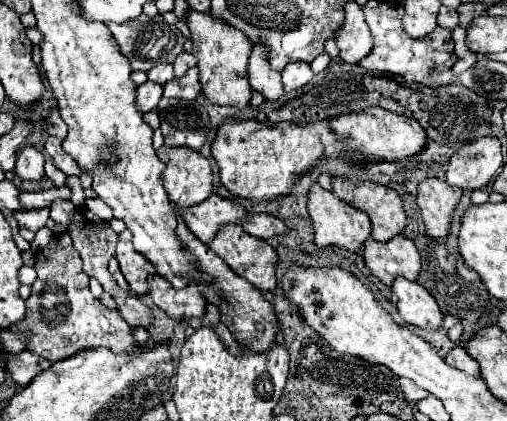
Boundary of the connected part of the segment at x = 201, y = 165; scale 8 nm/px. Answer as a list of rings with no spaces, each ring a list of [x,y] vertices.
[[[161,146],[157,156],[165,162],[161,182],[173,204],[187,208],[209,198],[213,192],[213,174],[203,154],[185,146]]]

